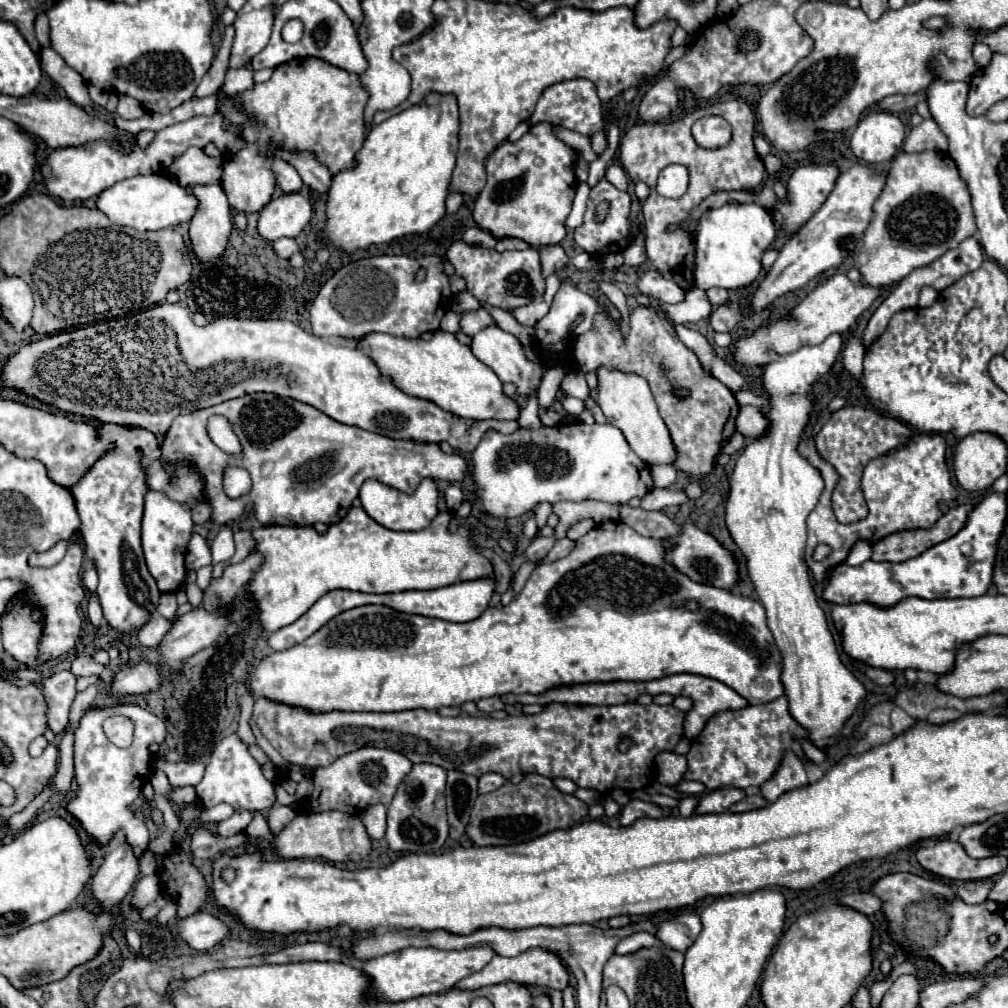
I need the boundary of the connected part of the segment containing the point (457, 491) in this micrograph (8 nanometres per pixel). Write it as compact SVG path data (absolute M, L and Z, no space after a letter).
M449 486L449 488L445 490L445 500L447 500L447 508L449 508L451 512L455 512L455 510L459 508L459 504L463 502L463 492L461 492L461 488Z

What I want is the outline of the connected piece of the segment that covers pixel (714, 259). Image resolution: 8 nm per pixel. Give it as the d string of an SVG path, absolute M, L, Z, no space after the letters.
M727 204L707 210L697 228L697 254L695 254L695 286L731 288L747 286L761 274L763 252L775 238L775 224L771 212L759 204Z

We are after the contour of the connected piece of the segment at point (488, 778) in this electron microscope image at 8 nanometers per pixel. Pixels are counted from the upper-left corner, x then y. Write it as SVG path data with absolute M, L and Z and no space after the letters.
M483 774L478 779L478 792L479 794L487 794L487 792L497 790L503 784L505 784L505 778L501 774Z

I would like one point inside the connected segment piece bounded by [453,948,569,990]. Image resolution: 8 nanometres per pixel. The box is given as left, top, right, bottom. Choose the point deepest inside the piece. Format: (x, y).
(539, 967)

